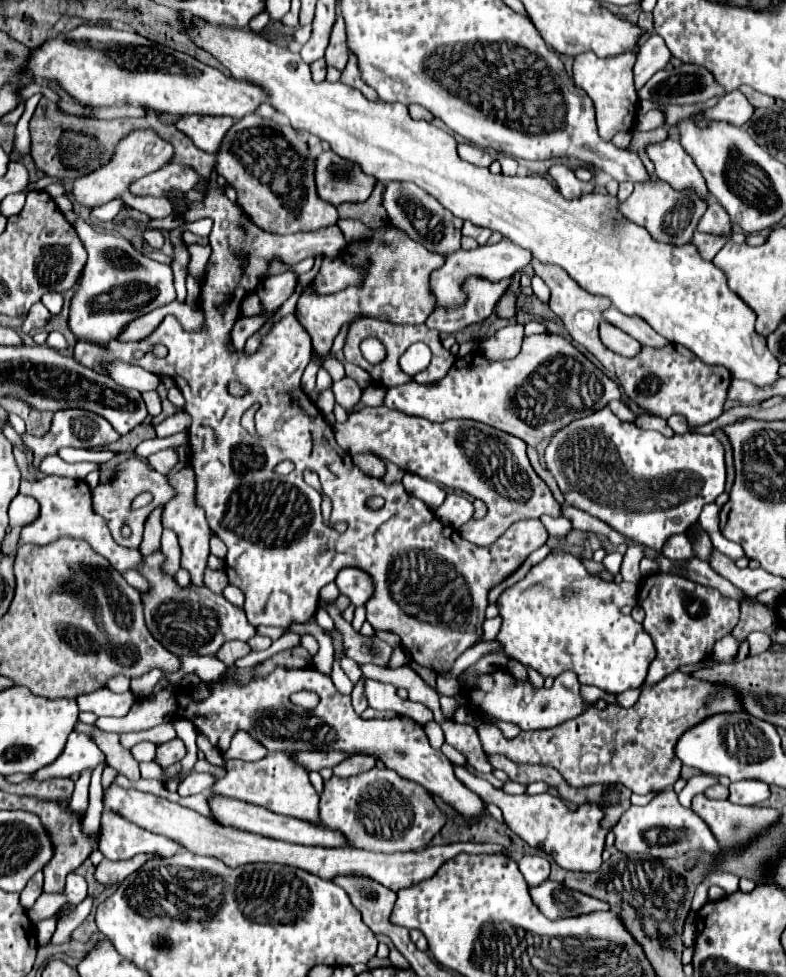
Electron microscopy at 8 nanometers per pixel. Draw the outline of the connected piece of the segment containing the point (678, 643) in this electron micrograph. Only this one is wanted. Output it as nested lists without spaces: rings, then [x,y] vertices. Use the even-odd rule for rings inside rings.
[[[652,573],[642,577],[638,585],[638,605],[646,611],[644,629],[650,633],[656,657],[650,663],[644,687],[652,687],[666,675],[680,671],[680,667],[696,665],[712,653],[718,639],[728,635],[728,625],[738,623],[740,607],[736,601],[722,597],[716,589],[692,583],[680,575]]]

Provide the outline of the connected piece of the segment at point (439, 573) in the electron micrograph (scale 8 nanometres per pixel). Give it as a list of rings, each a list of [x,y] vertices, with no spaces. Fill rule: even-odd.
[[[218,189],[206,191],[206,199],[202,203],[192,203],[188,207],[186,211],[188,221],[196,221],[202,217],[210,217],[214,221],[210,233],[212,255],[206,265],[206,277],[202,279],[202,295],[200,295],[200,307],[206,315],[206,329],[202,333],[188,333],[180,327],[176,317],[166,315],[164,321],[148,337],[140,341],[124,343],[114,339],[108,341],[104,347],[78,341],[74,347],[74,359],[84,367],[94,369],[102,375],[108,373],[104,367],[106,363],[122,361],[122,363],[144,367],[150,373],[170,375],[174,379],[176,387],[182,391],[186,399],[186,411],[192,415],[188,443],[192,449],[190,463],[196,473],[198,505],[204,507],[212,533],[218,535],[228,547],[226,575],[232,585],[244,591],[246,595],[244,611],[252,625],[274,625],[288,631],[292,623],[304,623],[310,615],[316,613],[318,591],[326,583],[334,581],[336,573],[342,567],[360,567],[366,573],[370,573],[376,583],[376,593],[366,603],[368,623],[378,631],[396,633],[402,641],[402,647],[408,649],[412,661],[416,661],[418,665],[428,667],[436,673],[450,673],[454,661],[468,647],[476,645],[482,639],[482,623],[486,619],[484,611],[488,607],[490,589],[506,581],[526,561],[526,557],[532,551],[536,551],[546,543],[548,533],[544,525],[538,519],[516,521],[489,548],[478,547],[462,539],[456,529],[442,525],[420,499],[408,493],[406,497],[400,497],[398,493],[404,491],[402,483],[384,485],[382,479],[374,479],[362,473],[352,463],[352,457],[342,447],[338,447],[332,427],[324,421],[324,415],[318,411],[318,407],[310,401],[310,397],[300,387],[300,377],[306,365],[310,363],[312,341],[306,329],[298,325],[298,319],[294,315],[288,315],[282,321],[278,321],[272,327],[272,331],[262,339],[260,349],[252,357],[246,357],[244,353],[236,353],[236,349],[232,351],[226,349],[230,331],[238,319],[240,301],[246,293],[252,293],[258,287],[258,281],[266,277],[268,259],[280,257],[284,263],[296,263],[304,257],[314,257],[320,253],[326,257],[336,257],[340,249],[346,245],[346,239],[336,225],[318,231],[308,231],[308,233],[294,233],[294,235],[266,233],[258,229],[246,217],[246,213],[242,213],[242,207],[238,203],[232,203]],[[154,343],[162,343],[168,349],[166,357],[152,355]],[[134,351],[142,351],[144,355],[140,359],[134,359],[132,357]],[[232,381],[246,385],[248,391],[244,397],[234,397],[228,393],[228,385]],[[254,405],[258,407],[254,413],[256,427],[254,433],[248,433],[242,427],[240,419]],[[284,459],[294,463],[294,471],[288,475],[276,475],[272,469],[276,467],[276,463]],[[306,469],[318,473],[320,491],[308,487],[308,483],[304,481],[302,471]],[[324,495],[332,501],[332,513],[328,521],[324,521],[320,511],[320,503]],[[372,497],[384,497],[386,503],[374,511],[368,507],[368,499]],[[340,521],[346,523],[344,533],[334,529],[334,523]]]

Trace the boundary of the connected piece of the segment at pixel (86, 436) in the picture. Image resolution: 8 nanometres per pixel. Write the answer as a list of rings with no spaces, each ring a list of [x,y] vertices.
[[[62,409],[54,413],[52,425],[42,437],[24,435],[24,445],[32,451],[32,465],[34,469],[38,469],[42,459],[48,455],[58,455],[60,447],[104,447],[116,441],[118,437],[120,435],[110,427],[110,423],[104,417],[98,417],[96,413],[90,413],[84,409]]]

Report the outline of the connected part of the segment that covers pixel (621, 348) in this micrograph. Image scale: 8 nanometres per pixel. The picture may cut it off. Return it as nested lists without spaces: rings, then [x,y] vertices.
[[[608,321],[600,323],[600,331],[602,331],[602,343],[610,351],[614,351],[614,353],[618,353],[622,357],[636,357],[642,351],[642,345],[634,337],[630,337],[622,329],[610,325]]]

